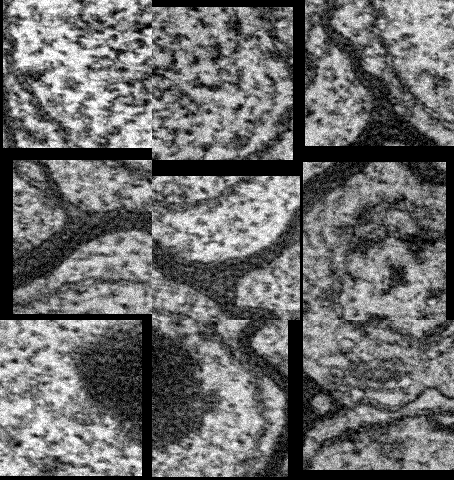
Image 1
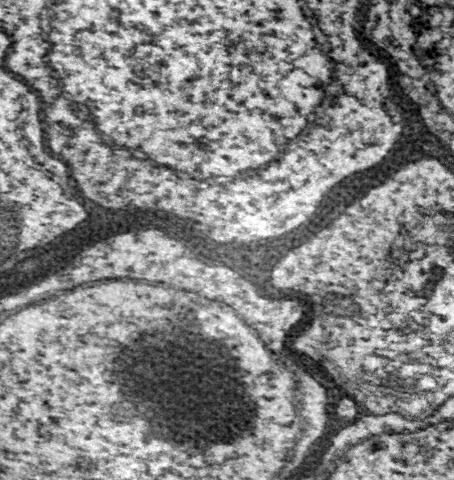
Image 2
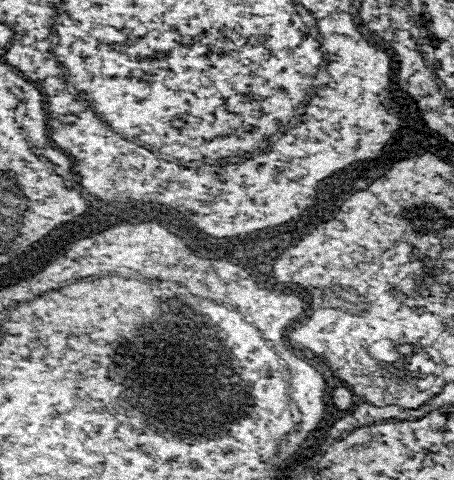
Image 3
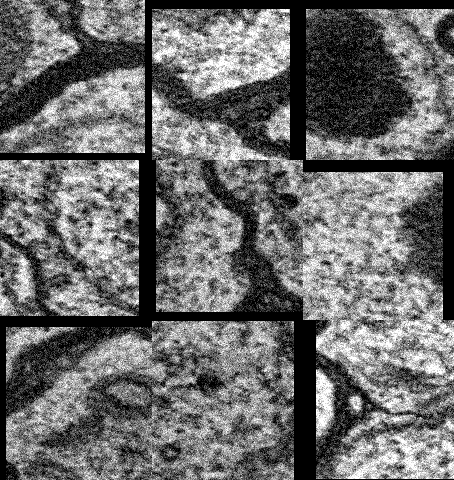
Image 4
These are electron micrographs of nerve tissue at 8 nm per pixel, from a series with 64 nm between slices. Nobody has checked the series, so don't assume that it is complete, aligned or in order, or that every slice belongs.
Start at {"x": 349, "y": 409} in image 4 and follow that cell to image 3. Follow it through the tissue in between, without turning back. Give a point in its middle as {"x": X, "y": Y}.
{"x": 342, "y": 398}

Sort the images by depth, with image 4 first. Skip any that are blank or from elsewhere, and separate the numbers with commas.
4, 3, 2, 1

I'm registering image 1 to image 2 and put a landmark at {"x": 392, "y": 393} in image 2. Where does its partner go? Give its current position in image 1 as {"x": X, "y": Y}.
{"x": 365, "y": 385}

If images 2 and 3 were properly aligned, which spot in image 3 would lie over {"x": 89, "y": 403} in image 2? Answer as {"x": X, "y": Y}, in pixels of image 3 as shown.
{"x": 88, "y": 394}

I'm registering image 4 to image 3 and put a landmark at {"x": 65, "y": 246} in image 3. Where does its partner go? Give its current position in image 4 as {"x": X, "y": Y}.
{"x": 59, "y": 88}

